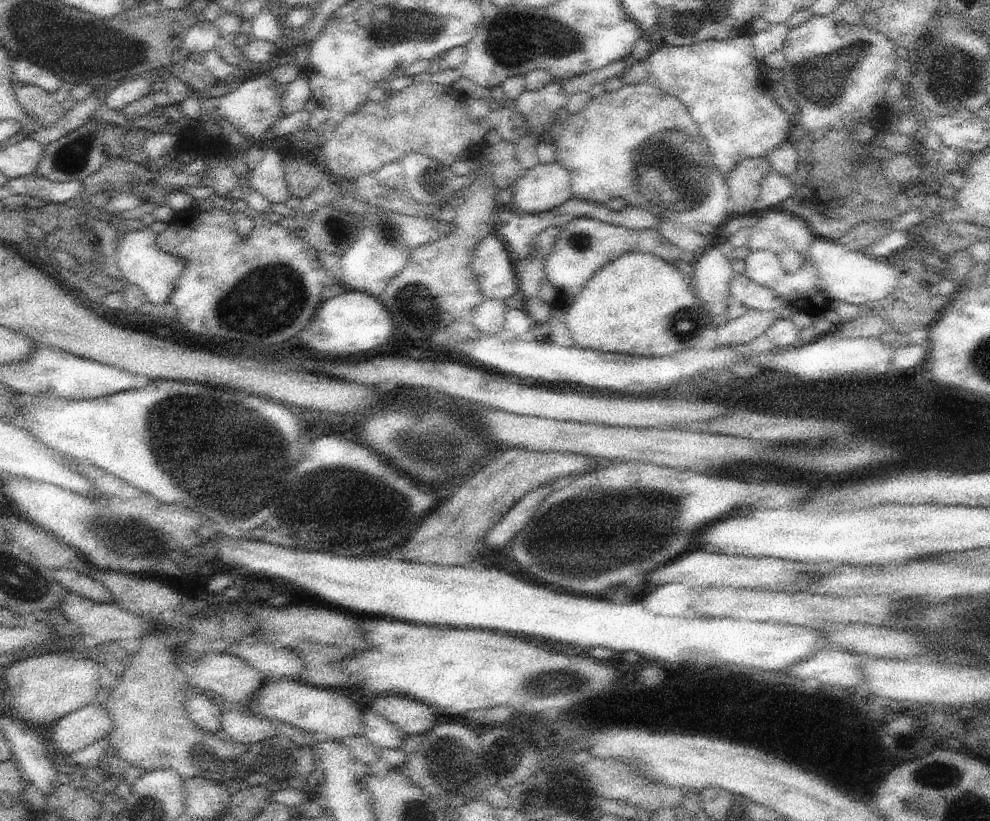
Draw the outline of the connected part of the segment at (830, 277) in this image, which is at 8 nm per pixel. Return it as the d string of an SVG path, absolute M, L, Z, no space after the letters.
M817 238L807 256L817 266L817 274L823 284L823 298L827 302L835 300L861 306L867 300L887 298L899 284L899 272L889 264L887 258L869 258L863 252L851 252L843 248L839 242Z

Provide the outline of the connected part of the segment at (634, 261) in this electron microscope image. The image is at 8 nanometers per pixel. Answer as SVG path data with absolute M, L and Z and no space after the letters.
M623 254L621 258L605 264L595 276L585 284L579 296L567 308L565 328L573 340L573 346L609 354L627 354L643 358L663 358L673 356L681 350L693 350L697 340L703 336L705 328L715 322L709 310L697 300L695 280L683 276L675 266L653 254Z

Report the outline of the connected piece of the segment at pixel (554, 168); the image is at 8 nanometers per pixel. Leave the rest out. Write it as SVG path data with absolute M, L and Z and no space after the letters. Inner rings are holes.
M559 162L537 164L531 170L525 170L511 190L513 206L527 214L551 212L573 198L571 174Z

